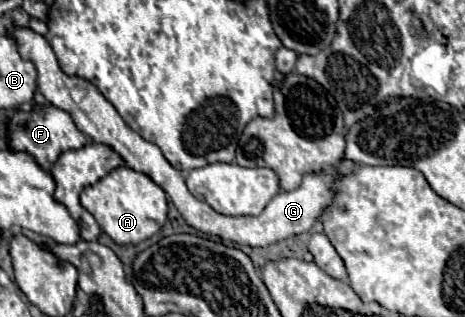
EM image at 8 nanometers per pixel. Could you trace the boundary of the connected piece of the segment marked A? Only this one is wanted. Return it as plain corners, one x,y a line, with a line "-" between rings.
131,167
113,169
107,177
83,189
81,205
95,217
101,231
105,231
119,245
137,245
153,237
167,221
165,191
145,173
133,171

